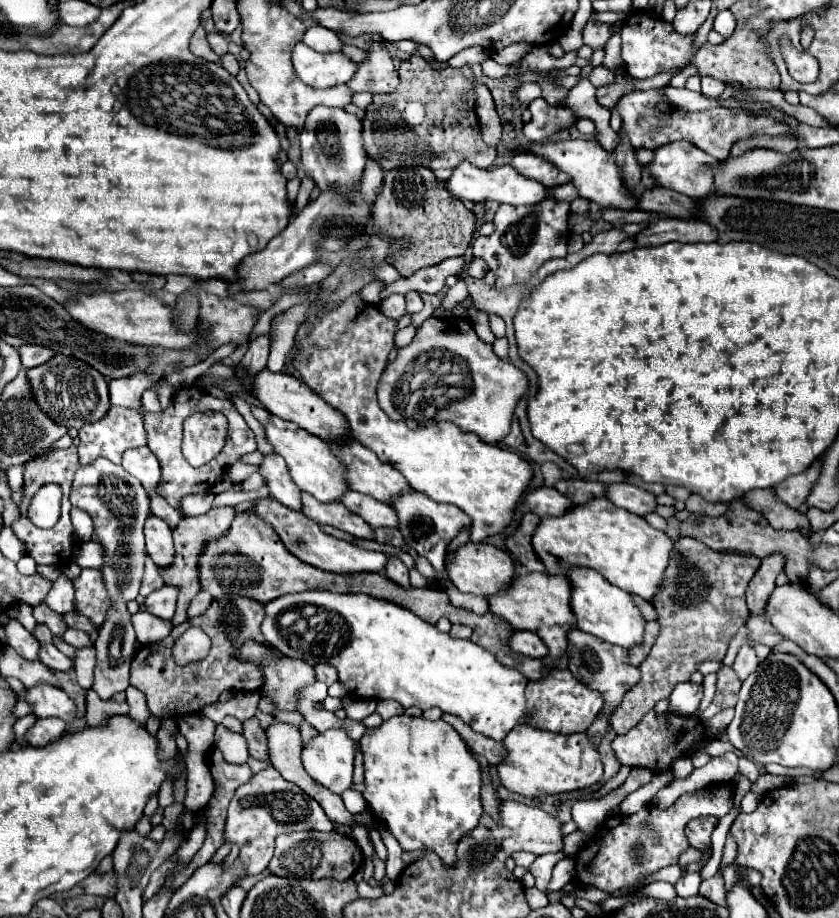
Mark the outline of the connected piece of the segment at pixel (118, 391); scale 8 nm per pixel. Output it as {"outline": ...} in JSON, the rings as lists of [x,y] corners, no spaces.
{"outline":[[[148,373],[112,379],[110,381],[110,403],[140,409],[140,395],[152,383],[156,383],[156,375],[148,375]]]}

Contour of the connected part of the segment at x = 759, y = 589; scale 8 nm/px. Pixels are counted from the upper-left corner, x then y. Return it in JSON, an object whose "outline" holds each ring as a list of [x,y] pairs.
{"outline":[[[774,553],[774,555],[768,555],[766,559],[762,559],[760,569],[752,577],[748,591],[746,591],[746,601],[748,601],[750,613],[764,611],[766,599],[770,597],[770,591],[774,591],[774,581],[782,567],[784,567],[784,555]]]}

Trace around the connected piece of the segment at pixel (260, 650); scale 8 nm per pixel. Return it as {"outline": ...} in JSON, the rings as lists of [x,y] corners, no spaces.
{"outline":[[[244,643],[240,649],[238,649],[238,655],[242,655],[244,659],[248,661],[256,661],[260,667],[262,667],[262,673],[264,673],[264,685],[262,685],[262,691],[268,695],[268,697],[262,697],[260,699],[260,705],[258,709],[262,713],[272,713],[276,707],[278,709],[286,709],[286,711],[296,711],[296,691],[304,685],[310,685],[314,683],[314,667],[310,667],[306,661],[300,661],[300,659],[290,659],[290,657],[278,657],[274,651],[266,649],[264,645],[258,645],[258,643]]]}

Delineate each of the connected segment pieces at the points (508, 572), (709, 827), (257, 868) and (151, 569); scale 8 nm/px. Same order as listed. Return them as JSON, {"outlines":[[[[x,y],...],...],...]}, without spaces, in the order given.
{"outlines":[[[[466,543],[462,545],[446,563],[448,575],[452,579],[452,583],[462,591],[462,593],[472,593],[472,595],[480,595],[484,599],[490,599],[494,595],[498,595],[504,589],[510,589],[512,581],[516,579],[514,573],[514,561],[508,553],[504,553],[502,549],[488,545],[488,543]]],[[[698,817],[698,819],[692,819],[690,823],[686,825],[686,837],[690,841],[692,847],[700,849],[700,851],[708,851],[712,849],[712,843],[710,843],[710,835],[716,827],[716,819],[712,817]]],[[[270,765],[264,771],[252,775],[250,781],[236,789],[228,807],[224,841],[240,845],[240,859],[244,861],[248,875],[258,875],[268,867],[274,855],[274,839],[280,833],[310,829],[332,831],[334,825],[312,797],[308,797],[298,785],[282,779],[282,775]]],[[[146,557],[146,563],[144,563],[144,577],[142,577],[142,585],[140,585],[140,595],[146,597],[150,595],[152,591],[160,589],[164,585],[162,577],[160,577],[160,571],[158,567],[152,563],[152,559]]]]}

